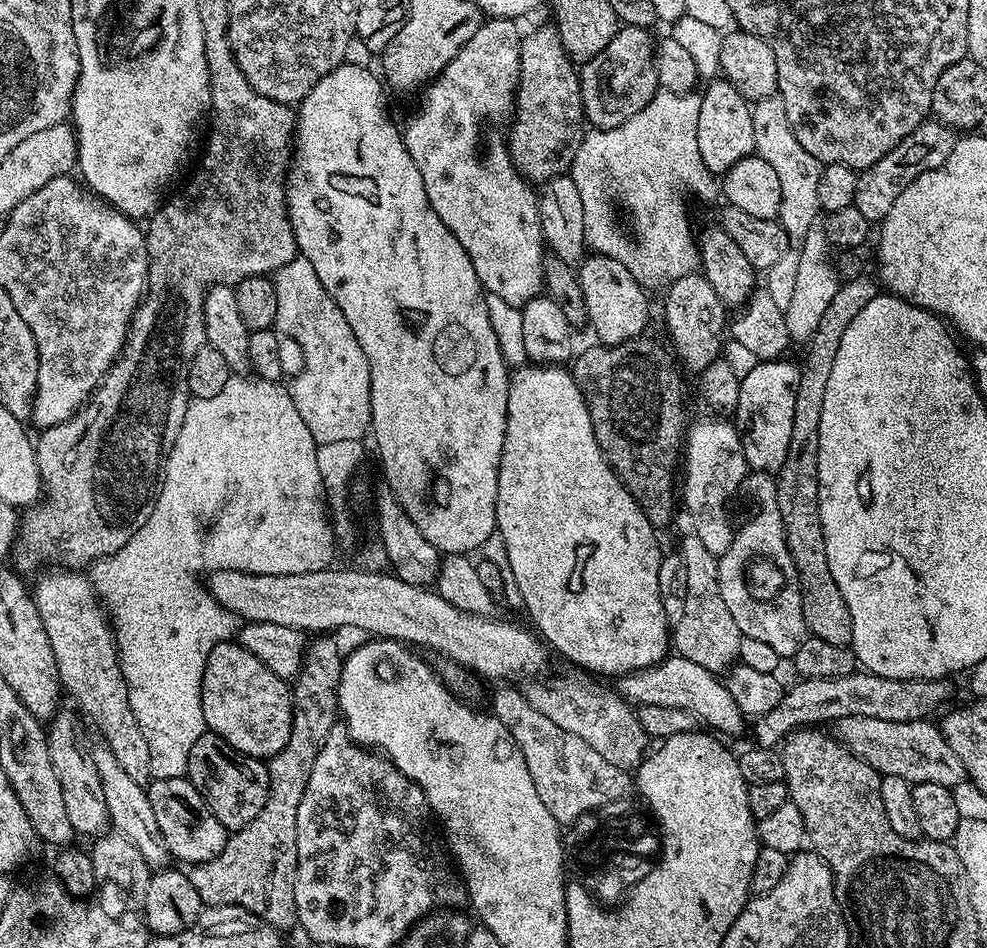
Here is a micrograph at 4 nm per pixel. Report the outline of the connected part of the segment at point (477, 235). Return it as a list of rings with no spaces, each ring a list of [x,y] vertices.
[[[488,18],[481,23],[480,29],[474,34],[474,38],[470,38],[470,42],[466,42],[466,46],[462,46],[462,50],[458,50],[458,54],[454,54],[454,58],[442,71],[440,75],[432,81],[431,84],[427,85],[423,89],[422,95],[424,95],[424,101],[420,104],[420,109],[416,112],[416,117],[409,122],[408,125],[403,125],[402,135],[404,137],[404,145],[406,150],[410,150],[410,158],[414,158],[414,166],[418,166],[418,174],[422,174],[422,182],[426,186],[426,198],[430,198],[430,206],[434,206],[434,214],[438,214],[438,218],[442,218],[442,222],[446,222],[446,226],[450,230],[450,234],[454,234],[454,238],[458,238],[458,242],[462,242],[462,250],[466,250],[466,254],[470,254],[470,262],[474,262],[474,274],[478,274],[480,279],[480,285],[484,288],[485,293],[490,296],[497,296],[502,298],[502,302],[506,302],[510,306],[515,308],[523,308],[526,302],[530,302],[534,297],[541,295],[544,292],[544,275],[542,274],[542,262],[544,261],[546,255],[546,248],[544,242],[544,235],[540,229],[540,202],[538,199],[538,192],[535,187],[529,181],[525,180],[523,176],[520,175],[520,171],[514,166],[512,161],[512,156],[508,152],[508,142],[506,139],[505,129],[502,127],[500,129],[500,124],[507,125],[511,121],[514,115],[514,93],[516,91],[516,81],[520,79],[520,42],[522,39],[522,32],[519,32],[515,28],[513,21],[508,18]]]

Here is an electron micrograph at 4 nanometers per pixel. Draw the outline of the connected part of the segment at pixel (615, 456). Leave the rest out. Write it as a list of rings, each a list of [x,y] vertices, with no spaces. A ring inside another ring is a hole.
[[[637,338],[635,340],[627,340],[621,344],[601,344],[593,343],[593,348],[584,348],[575,353],[574,359],[570,364],[572,376],[578,382],[578,386],[584,392],[584,401],[588,404],[590,410],[590,422],[594,426],[594,438],[598,438],[598,446],[602,450],[602,454],[606,458],[606,462],[618,474],[618,478],[626,486],[626,490],[630,490],[630,494],[638,502],[638,506],[646,514],[646,518],[657,530],[663,530],[672,520],[676,508],[678,512],[678,465],[682,460],[682,441],[686,436],[686,419],[684,420],[684,392],[680,389],[680,376],[676,373],[678,369],[677,361],[674,359],[673,353],[667,347],[664,348],[656,340],[648,340],[649,338]]]

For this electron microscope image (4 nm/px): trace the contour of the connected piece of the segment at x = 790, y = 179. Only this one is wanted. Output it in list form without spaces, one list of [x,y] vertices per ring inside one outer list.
[[[777,94],[758,100],[752,104],[752,121],[754,122],[755,155],[762,157],[778,173],[778,182],[782,185],[782,202],[778,223],[783,226],[789,241],[801,242],[812,224],[817,223],[822,209],[818,202],[818,178],[821,163],[814,154],[802,150],[802,142],[794,138],[794,130],[790,126],[790,118],[786,118],[786,106],[782,106],[782,98]]]

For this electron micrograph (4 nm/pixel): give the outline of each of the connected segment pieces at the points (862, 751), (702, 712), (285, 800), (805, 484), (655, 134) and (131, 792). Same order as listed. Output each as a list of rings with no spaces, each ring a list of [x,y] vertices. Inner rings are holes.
[[[851,716],[835,721],[834,735],[853,754],[862,758],[881,776],[897,776],[906,783],[938,782],[938,786],[953,789],[966,780],[962,758],[950,750],[950,742],[941,734],[939,727],[928,720],[910,722],[886,722],[882,718]]]
[[[679,654],[669,655],[660,663],[655,664],[653,668],[643,668],[637,672],[629,672],[627,676],[619,677],[615,684],[615,691],[621,699],[628,701],[629,704],[633,706],[641,704],[646,706],[674,706],[678,710],[686,710],[692,713],[697,721],[704,723],[705,720],[709,724],[705,725],[721,737],[729,738],[728,736],[738,735],[743,730],[744,724],[746,728],[746,718],[742,714],[742,710],[738,710],[738,702],[734,702],[734,698],[730,698],[727,687],[721,682],[717,673],[698,666],[698,662],[690,662],[690,658],[685,656]]]
[[[320,634],[316,640],[304,650],[304,665],[300,667],[292,690],[292,725],[290,738],[286,738],[286,746],[277,756],[267,761],[268,765],[268,797],[266,806],[258,810],[258,818],[245,828],[235,829],[229,835],[226,846],[210,862],[193,864],[187,869],[190,882],[194,882],[194,890],[198,890],[198,898],[202,898],[205,906],[242,906],[258,918],[270,922],[272,926],[287,930],[291,924],[297,923],[294,906],[294,878],[298,870],[298,806],[302,806],[302,794],[306,794],[306,782],[310,782],[310,770],[314,770],[314,762],[318,758],[318,750],[326,742],[330,730],[338,722],[336,691],[340,681],[340,665],[342,651],[328,634]]]
[[[865,274],[839,285],[812,337],[806,342],[804,360],[799,361],[800,373],[794,394],[794,426],[790,426],[790,450],[786,450],[786,462],[782,462],[775,477],[778,510],[782,514],[782,526],[790,558],[800,576],[800,593],[804,603],[804,617],[809,633],[833,646],[849,646],[854,634],[850,610],[842,598],[842,590],[830,574],[826,562],[826,538],[822,534],[820,503],[818,502],[818,430],[822,422],[822,401],[826,398],[826,385],[830,383],[830,369],[838,355],[838,345],[846,326],[878,295],[878,284]]]
[[[657,91],[655,98],[622,126],[585,131],[584,141],[578,146],[578,154],[574,154],[570,169],[574,186],[578,186],[578,194],[582,194],[582,214],[586,214],[585,245],[593,253],[620,260],[645,281],[653,280],[661,286],[672,284],[678,278],[697,271],[700,263],[698,236],[694,228],[692,232],[688,208],[684,205],[684,192],[700,200],[708,200],[712,196],[714,173],[706,166],[706,162],[702,162],[702,154],[698,151],[699,109],[700,96],[695,91]],[[612,200],[628,208],[628,216],[632,219],[632,236],[636,239],[633,244],[616,221]]]
[[[97,743],[97,748],[95,745],[91,753],[94,766],[98,770],[98,779],[102,782],[102,790],[106,794],[106,810],[111,827],[130,838],[134,846],[138,846],[149,869],[159,870],[165,867],[170,860],[166,838],[162,838],[162,830],[158,830],[158,818],[154,818],[154,806],[150,806],[147,787],[134,782],[134,778],[130,778],[130,774],[122,770],[118,758],[114,758],[114,750],[107,748],[104,743]]]

